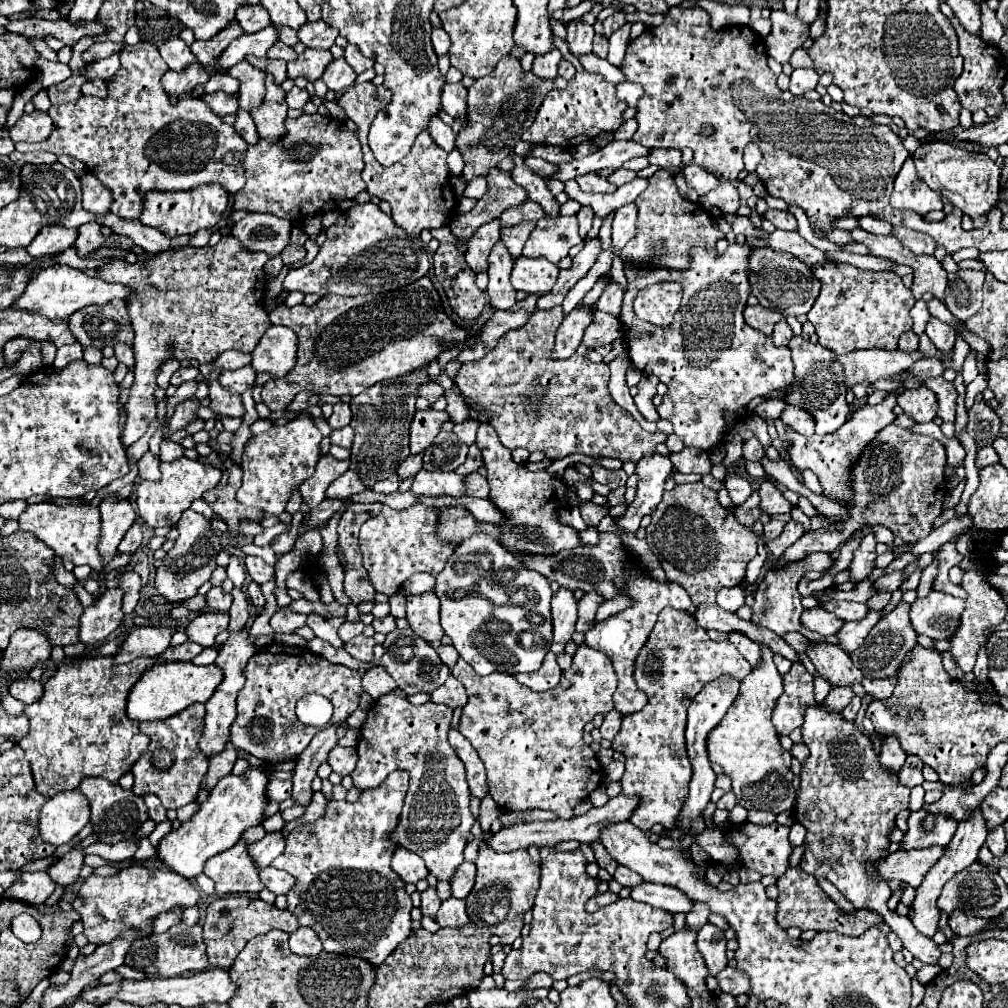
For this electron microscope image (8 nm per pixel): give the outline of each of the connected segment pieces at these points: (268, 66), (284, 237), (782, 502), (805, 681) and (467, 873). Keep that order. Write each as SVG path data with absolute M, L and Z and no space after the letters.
M248 56L246 58L252 66L256 66L258 70L272 74L276 84L282 84L288 76L286 76L286 62L284 60L270 60L270 58L256 58L256 56Z
M248 214L234 224L232 236L248 250L262 250L268 256L278 256L290 244L290 230L292 222L276 218L274 214Z
M762 482L762 486L760 486L760 498L762 498L762 512L766 512L770 516L788 514L792 510L790 502L770 482Z
M794 664L792 670L782 676L782 682L784 682L784 692L776 702L772 722L774 722L774 728L778 734L790 734L794 728L802 726L804 710L814 704L814 676L810 672L806 672L806 668L802 664Z
M464 860L456 868L456 874L452 876L452 882L450 882L452 896L454 898L466 898L474 886L474 876L476 876L476 866L472 862Z

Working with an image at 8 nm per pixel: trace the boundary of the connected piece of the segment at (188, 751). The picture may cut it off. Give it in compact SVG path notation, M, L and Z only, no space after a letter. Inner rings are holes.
M192 704L192 706L188 706L188 710L182 710L180 714L166 718L164 722L142 722L140 732L150 738L150 744L148 744L146 754L142 754L138 758L138 762L132 766L134 794L144 796L144 794L152 792L162 800L166 810L170 810L170 808L178 810L190 802L196 802L196 796L200 790L200 780L204 778L204 774L208 770L208 758L198 748L198 740L202 736L202 730L204 730L204 704ZM156 748L172 750L174 766L170 770L160 772L160 770L154 770L154 766L150 764L152 752Z

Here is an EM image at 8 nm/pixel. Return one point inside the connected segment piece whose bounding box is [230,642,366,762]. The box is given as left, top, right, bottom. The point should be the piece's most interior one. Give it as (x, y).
(279, 675)

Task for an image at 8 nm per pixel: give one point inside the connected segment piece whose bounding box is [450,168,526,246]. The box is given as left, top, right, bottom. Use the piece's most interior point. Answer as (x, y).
(502, 193)

